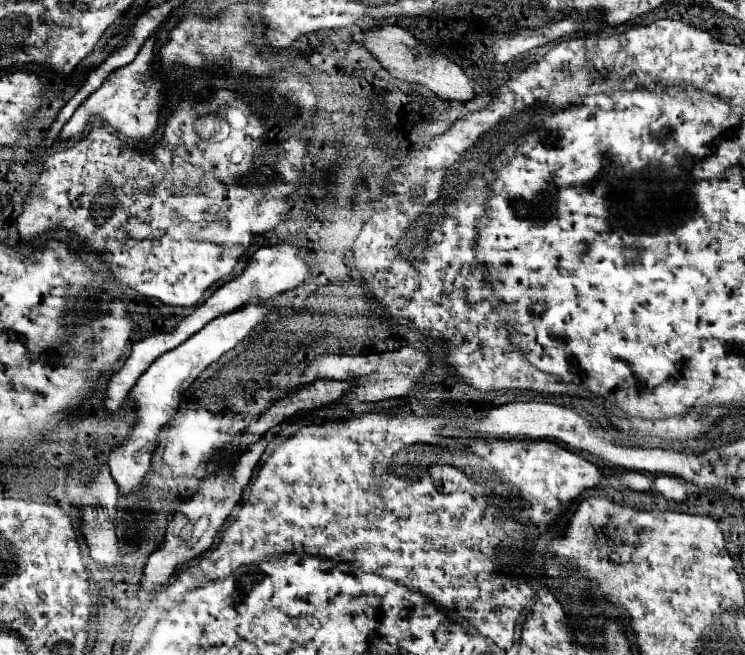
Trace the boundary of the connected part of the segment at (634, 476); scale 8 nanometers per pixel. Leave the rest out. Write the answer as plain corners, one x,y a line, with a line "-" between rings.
636,471
622,475
622,481
628,487
640,487
640,491
648,491
652,487
652,479
648,475
642,475
642,473
636,473

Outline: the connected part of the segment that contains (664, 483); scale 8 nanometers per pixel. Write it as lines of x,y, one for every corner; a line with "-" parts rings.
660,475
660,477
656,477
654,487
656,487
666,499
672,499
672,501
686,501
686,499
688,499
688,493
682,489
682,479
680,479
680,477

